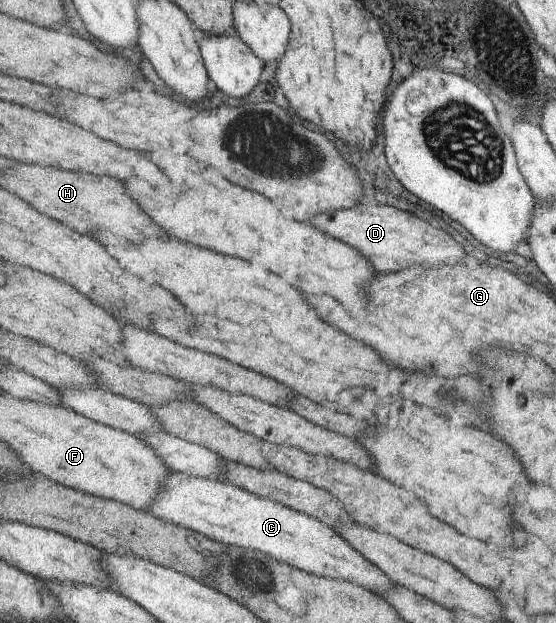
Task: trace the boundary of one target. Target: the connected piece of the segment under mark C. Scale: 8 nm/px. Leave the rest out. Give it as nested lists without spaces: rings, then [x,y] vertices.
[[[174,472],[166,480],[157,504],[153,504],[147,512],[167,524],[207,536],[213,542],[265,552],[290,568],[297,567],[322,577],[354,582],[378,595],[389,592],[396,585],[379,566],[357,552],[357,548],[353,548],[336,528],[233,483]]]

